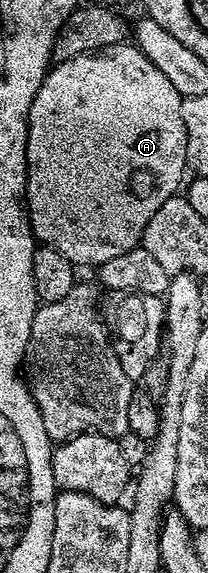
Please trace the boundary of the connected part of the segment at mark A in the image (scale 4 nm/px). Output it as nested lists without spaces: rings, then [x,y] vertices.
[[[125,42],[111,44],[100,48],[97,52],[83,52],[78,58],[70,58],[66,62],[49,67],[38,94],[34,94],[34,102],[28,111],[28,220],[32,224],[32,234],[41,245],[58,250],[58,254],[66,254],[72,265],[92,264],[99,266],[102,262],[114,258],[117,254],[126,254],[126,250],[137,247],[143,241],[144,228],[154,218],[154,210],[162,206],[171,196],[177,195],[185,183],[186,169],[186,126],[182,122],[182,102],[184,97],[174,90],[170,78],[142,54],[135,43]]]

